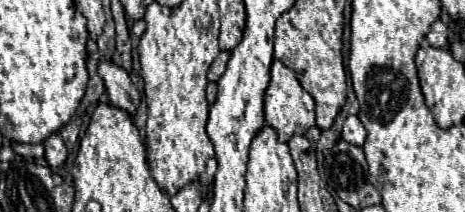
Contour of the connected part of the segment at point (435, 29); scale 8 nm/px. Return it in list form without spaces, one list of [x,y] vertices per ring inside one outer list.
[[[436,20],[430,26],[430,32],[428,32],[426,40],[428,40],[430,46],[436,46],[436,48],[444,48],[448,44],[448,28],[444,26],[442,20]]]

